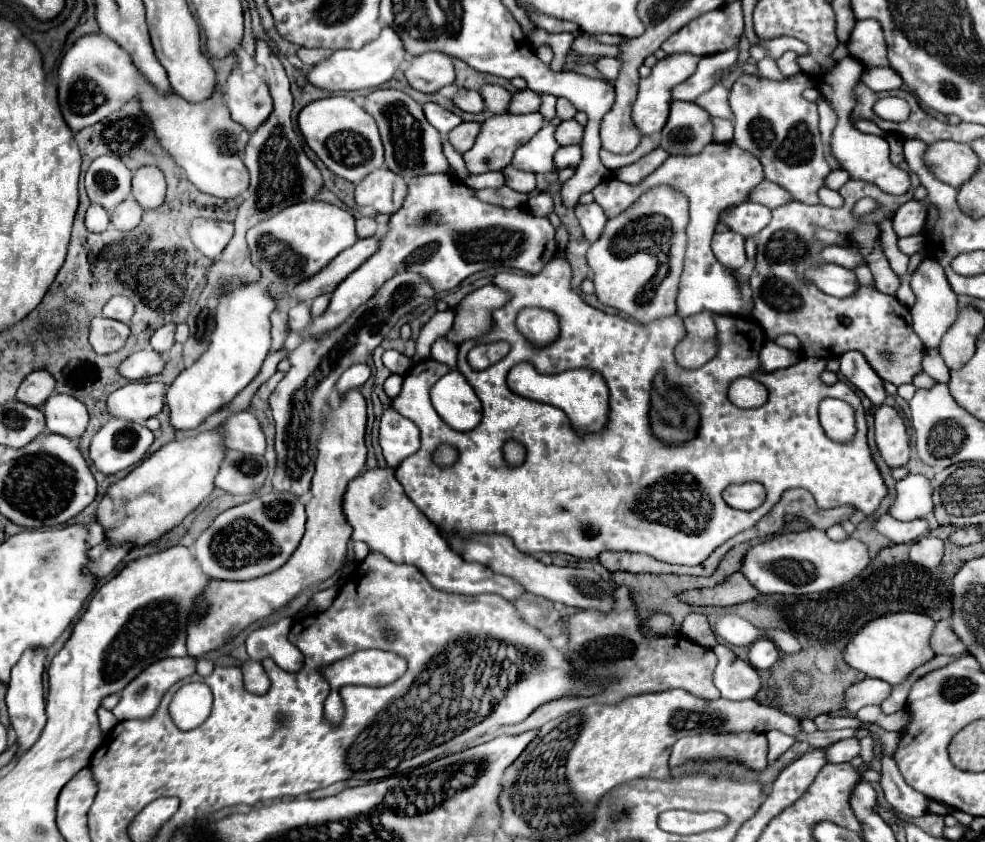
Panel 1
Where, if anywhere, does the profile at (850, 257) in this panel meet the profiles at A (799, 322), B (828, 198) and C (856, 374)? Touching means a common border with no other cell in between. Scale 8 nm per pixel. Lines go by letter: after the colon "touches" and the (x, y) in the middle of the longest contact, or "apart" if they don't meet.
A: touches (821, 253)
B: apart
C: apart

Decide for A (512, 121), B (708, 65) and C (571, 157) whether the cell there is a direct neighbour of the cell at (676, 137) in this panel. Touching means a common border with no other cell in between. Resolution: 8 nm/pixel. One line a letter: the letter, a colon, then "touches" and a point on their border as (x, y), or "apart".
A: apart
B: touches (684, 100)
C: apart

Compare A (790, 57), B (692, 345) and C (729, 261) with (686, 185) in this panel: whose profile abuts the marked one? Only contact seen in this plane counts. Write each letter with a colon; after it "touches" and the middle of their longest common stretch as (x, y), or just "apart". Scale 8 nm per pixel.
A: apart
B: touches (699, 312)
C: touches (717, 258)

